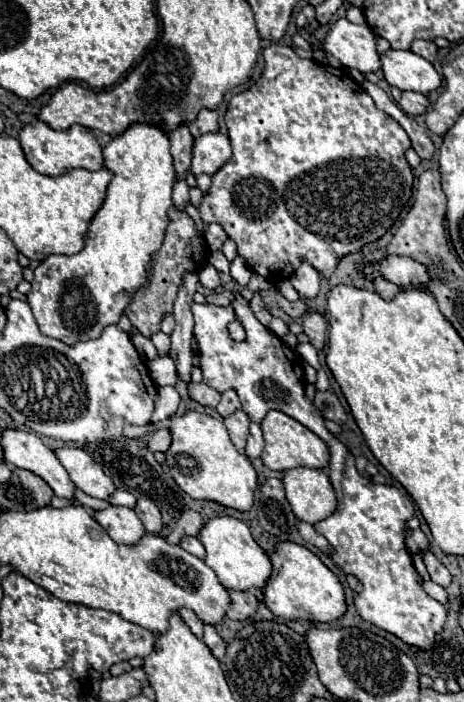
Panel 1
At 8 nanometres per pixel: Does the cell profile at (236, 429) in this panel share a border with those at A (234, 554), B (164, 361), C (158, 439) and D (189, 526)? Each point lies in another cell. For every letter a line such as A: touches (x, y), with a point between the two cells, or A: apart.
A: apart
B: apart
C: apart
D: apart

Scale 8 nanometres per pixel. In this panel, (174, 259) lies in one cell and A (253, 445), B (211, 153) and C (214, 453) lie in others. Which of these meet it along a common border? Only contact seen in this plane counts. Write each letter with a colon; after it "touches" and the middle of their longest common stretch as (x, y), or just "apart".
A: apart
B: apart
C: apart

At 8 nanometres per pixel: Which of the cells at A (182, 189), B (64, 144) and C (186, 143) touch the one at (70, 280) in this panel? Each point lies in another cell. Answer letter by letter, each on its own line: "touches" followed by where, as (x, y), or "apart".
A: touches (171, 191)
B: touches (102, 157)
C: touches (171, 155)

